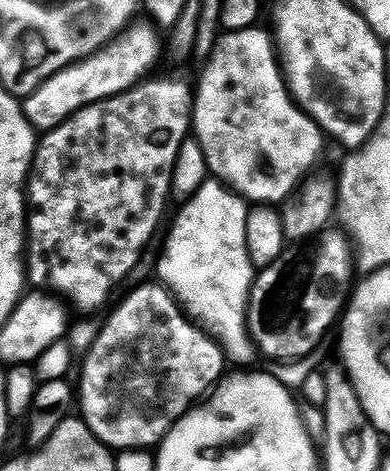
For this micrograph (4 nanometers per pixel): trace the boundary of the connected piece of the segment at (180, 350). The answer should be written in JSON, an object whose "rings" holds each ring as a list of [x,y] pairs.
{"rings":[[[142,283],[131,289],[131,293],[115,307],[106,326],[103,324],[99,328],[94,345],[84,354],[82,390],[78,393],[81,420],[111,451],[150,451],[161,445],[176,420],[175,414],[170,414],[170,401],[174,405],[184,404],[190,393],[182,388],[190,384],[208,384],[214,373],[221,371],[222,365],[218,360],[224,357],[223,350],[197,324],[188,320],[181,304],[165,285]]]}

